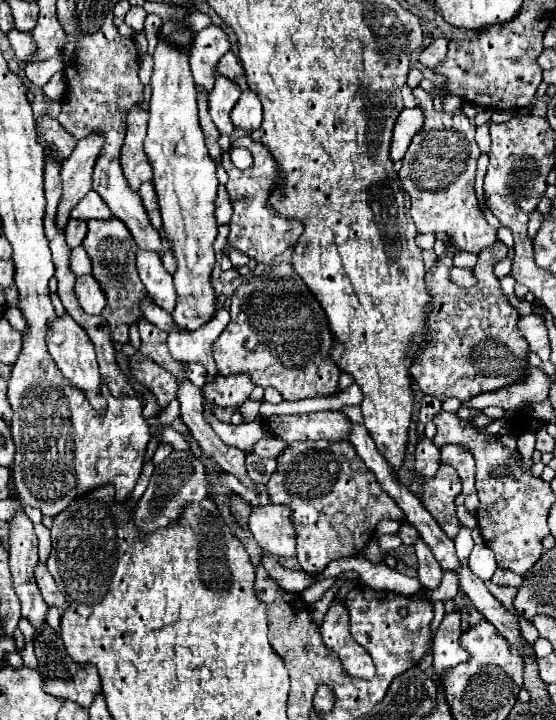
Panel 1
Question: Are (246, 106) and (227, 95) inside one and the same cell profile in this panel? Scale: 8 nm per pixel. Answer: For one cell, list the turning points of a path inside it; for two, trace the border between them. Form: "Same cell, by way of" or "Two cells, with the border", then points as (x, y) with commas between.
Two cells, with the border (236, 128), (233, 125), (233, 122), (231, 121), (230, 114), (233, 110), (233, 107), (237, 104), (237, 101), (239, 100), (242, 91)

